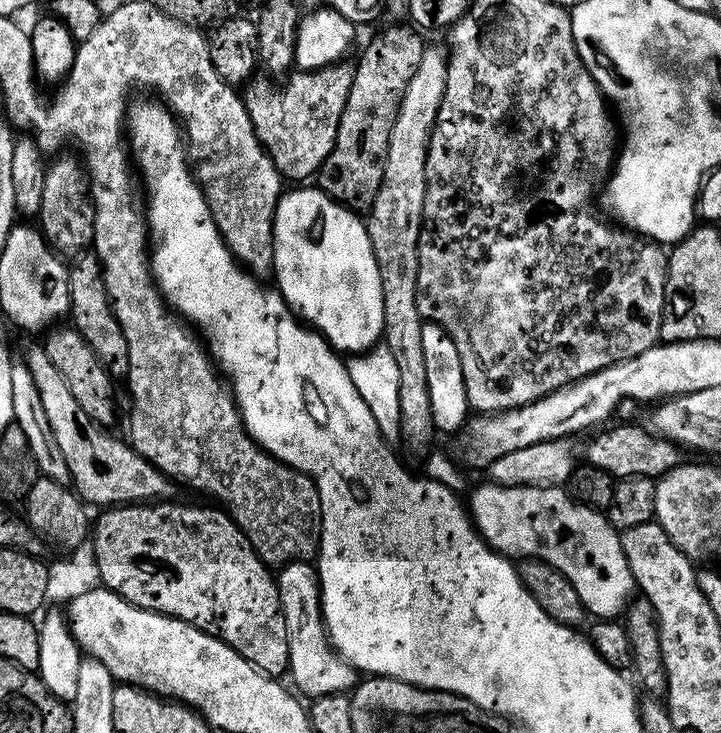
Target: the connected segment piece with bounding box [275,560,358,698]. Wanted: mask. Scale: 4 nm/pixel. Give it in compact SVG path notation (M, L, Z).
M298 560L283 565L279 572L275 581L280 592L281 612L285 616L286 638L289 642L287 675L292 676L296 683L295 691L301 697L309 698L347 693L356 687L358 673L337 656L328 642L320 614L320 582L316 578L315 567L307 560Z

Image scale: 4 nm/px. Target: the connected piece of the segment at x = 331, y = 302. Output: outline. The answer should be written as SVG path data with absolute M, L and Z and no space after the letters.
M319 186L293 188L293 192L281 195L272 219L271 275L276 276L275 287L293 313L319 332L337 353L363 354L377 346L384 330L382 278L370 246L367 223L351 208L330 199Z

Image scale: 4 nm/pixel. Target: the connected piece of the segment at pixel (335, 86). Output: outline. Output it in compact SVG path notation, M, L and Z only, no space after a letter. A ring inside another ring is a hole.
M329 66L319 72L293 71L283 81L281 92L276 92L272 85L275 83L268 78L253 79L243 89L242 101L252 128L285 181L311 181L334 146L338 122L352 81L351 71L340 67L344 66Z

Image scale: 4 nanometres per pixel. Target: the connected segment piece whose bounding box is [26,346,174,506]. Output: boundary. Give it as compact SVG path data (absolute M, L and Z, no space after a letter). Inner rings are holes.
M43 347L30 349L26 363L38 390L44 423L54 441L54 448L56 444L69 474L72 475L71 487L85 505L139 505L141 502L156 502L161 498L171 497L168 495L174 489L173 483L148 460L143 460L131 444L124 442L120 445L114 437L108 436L112 434L89 427L80 407L74 402L74 396L67 389L66 382L62 382L58 370L54 370L50 358L46 358Z

